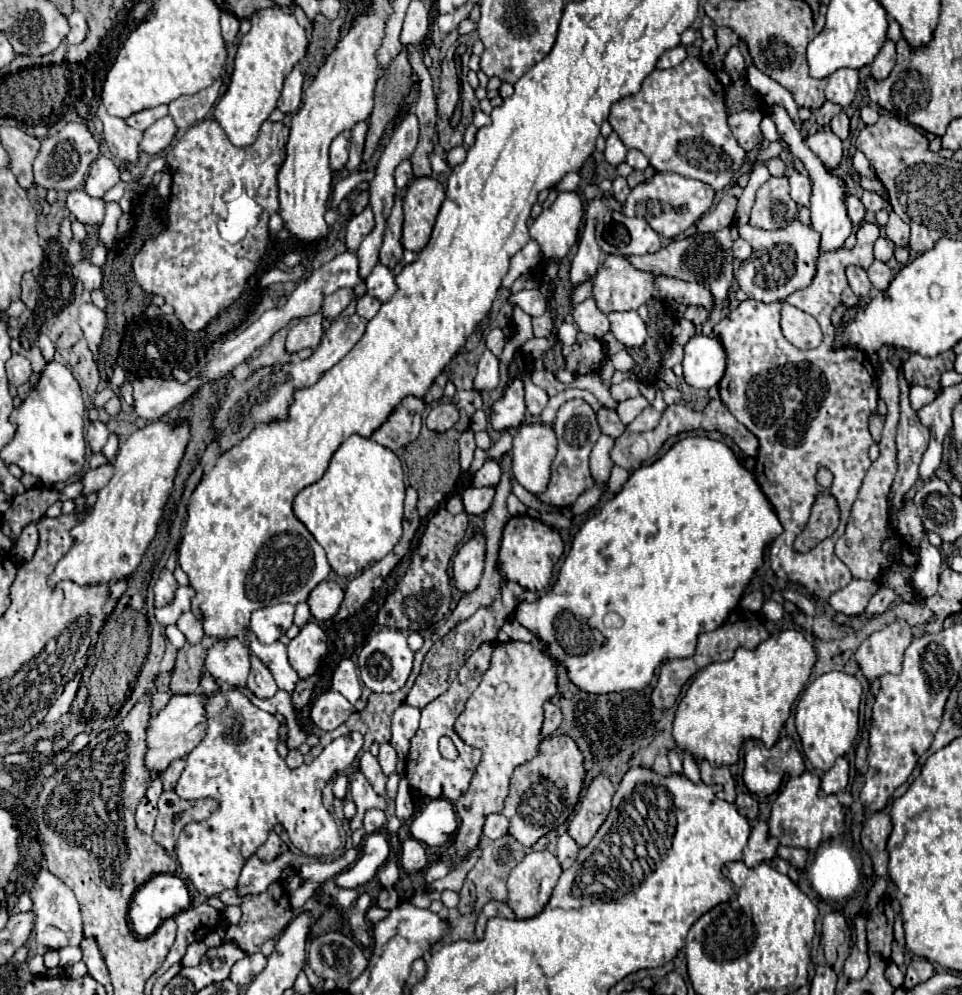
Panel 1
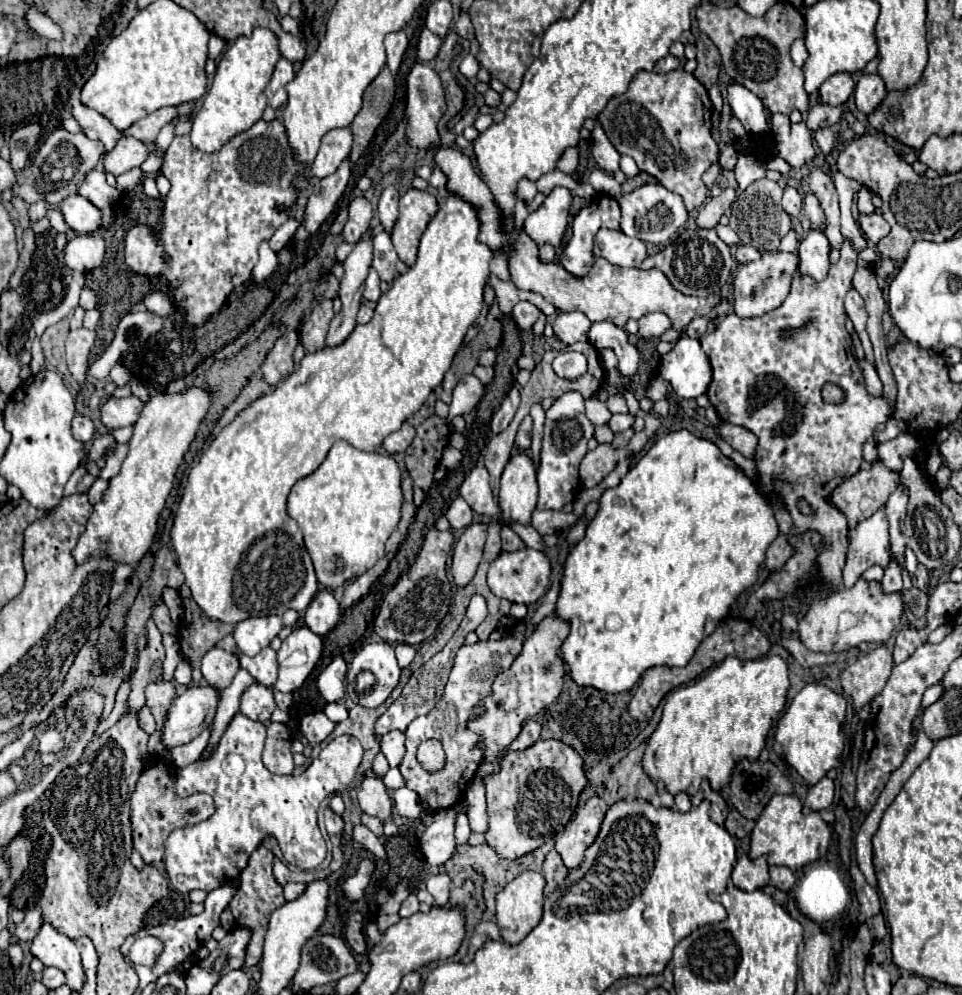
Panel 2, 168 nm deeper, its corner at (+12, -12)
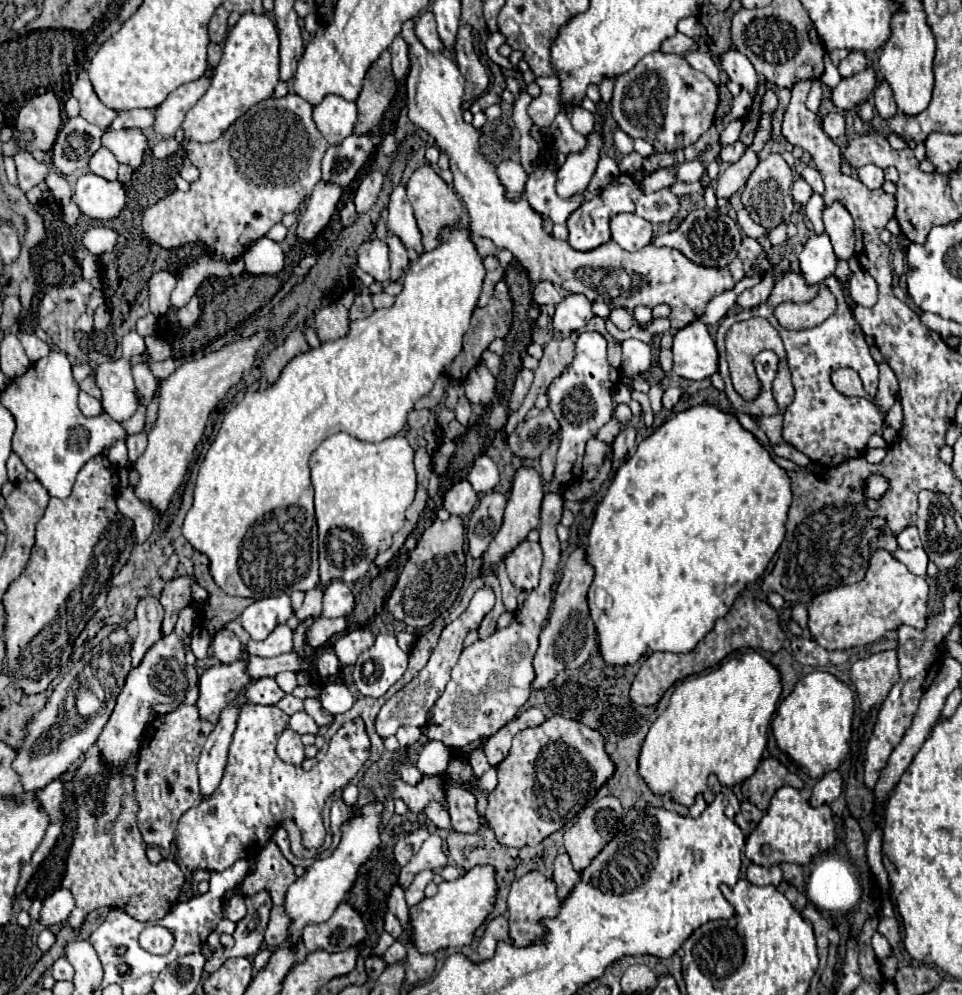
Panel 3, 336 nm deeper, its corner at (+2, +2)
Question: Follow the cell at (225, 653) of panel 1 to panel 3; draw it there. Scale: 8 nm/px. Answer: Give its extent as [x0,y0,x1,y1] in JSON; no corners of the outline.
[214,628,242,664]

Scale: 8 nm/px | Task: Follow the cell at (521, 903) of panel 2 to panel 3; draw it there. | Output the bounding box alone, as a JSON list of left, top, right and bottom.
[508,870,560,948]

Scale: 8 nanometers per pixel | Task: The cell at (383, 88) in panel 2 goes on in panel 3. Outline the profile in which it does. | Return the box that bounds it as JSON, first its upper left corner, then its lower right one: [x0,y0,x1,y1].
[354,50,396,136]

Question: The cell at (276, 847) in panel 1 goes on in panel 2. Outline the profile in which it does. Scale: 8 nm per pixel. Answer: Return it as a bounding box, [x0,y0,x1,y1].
[228,846,286,968]

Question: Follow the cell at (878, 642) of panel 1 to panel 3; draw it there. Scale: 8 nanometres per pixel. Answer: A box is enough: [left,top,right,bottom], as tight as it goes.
[850,650,900,712]

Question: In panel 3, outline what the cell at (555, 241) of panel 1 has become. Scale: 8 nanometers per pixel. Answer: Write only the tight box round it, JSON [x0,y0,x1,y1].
[556,132,604,198]

